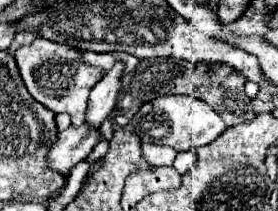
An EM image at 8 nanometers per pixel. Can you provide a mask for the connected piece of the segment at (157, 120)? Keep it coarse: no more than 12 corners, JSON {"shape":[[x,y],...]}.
{"shape":[[169,94],[131,124],[141,142],[195,150],[227,128],[207,102]]}

